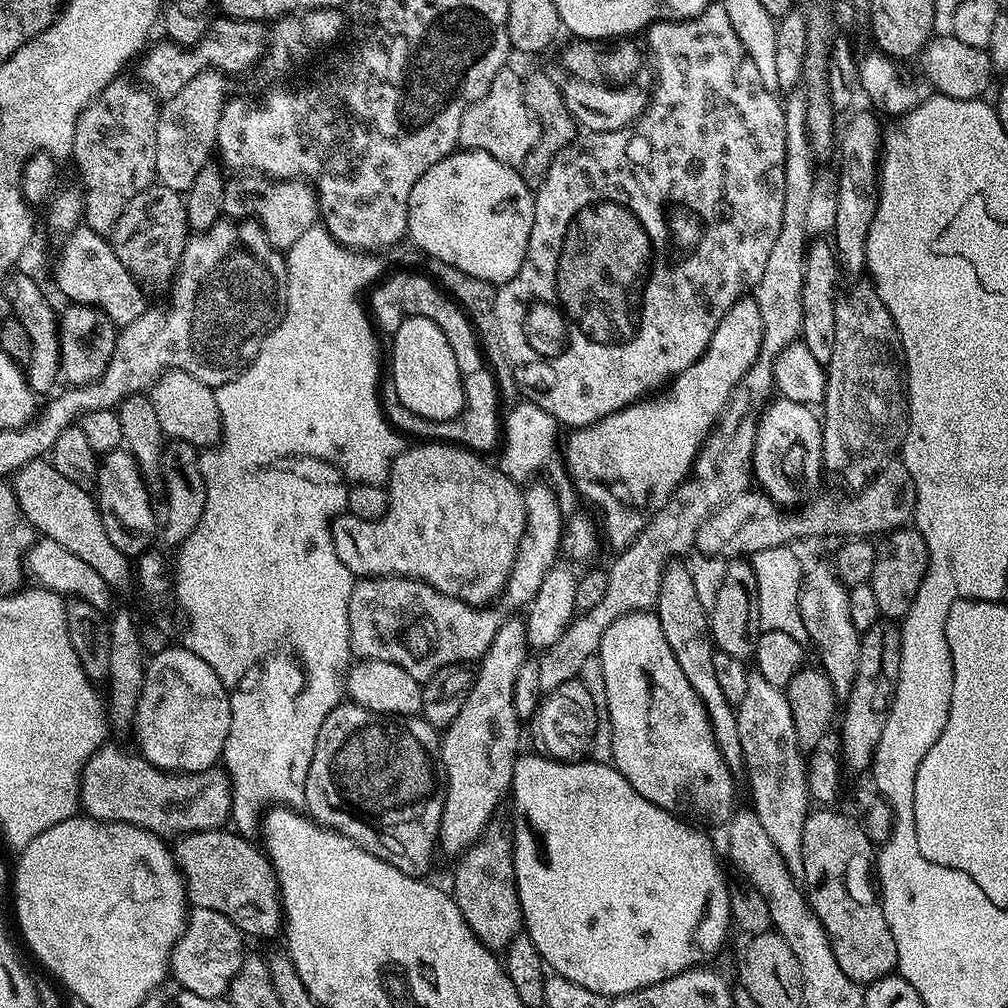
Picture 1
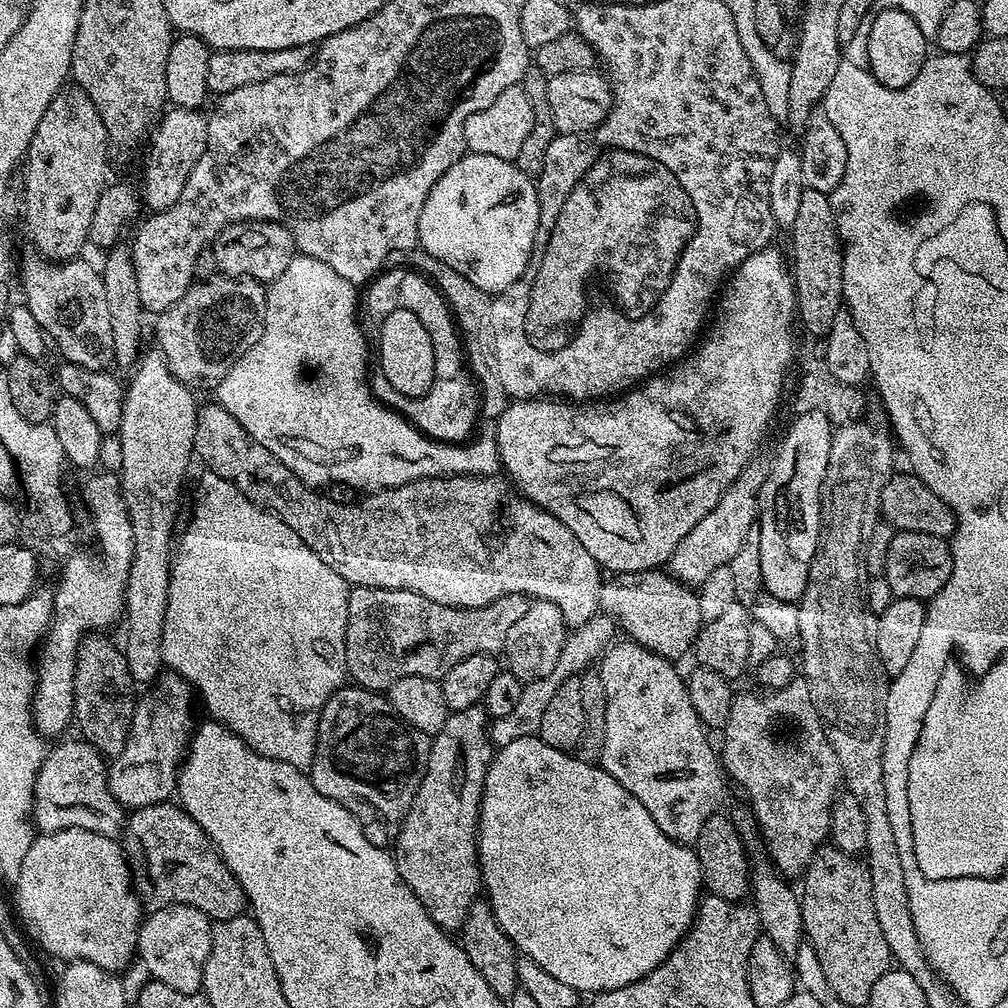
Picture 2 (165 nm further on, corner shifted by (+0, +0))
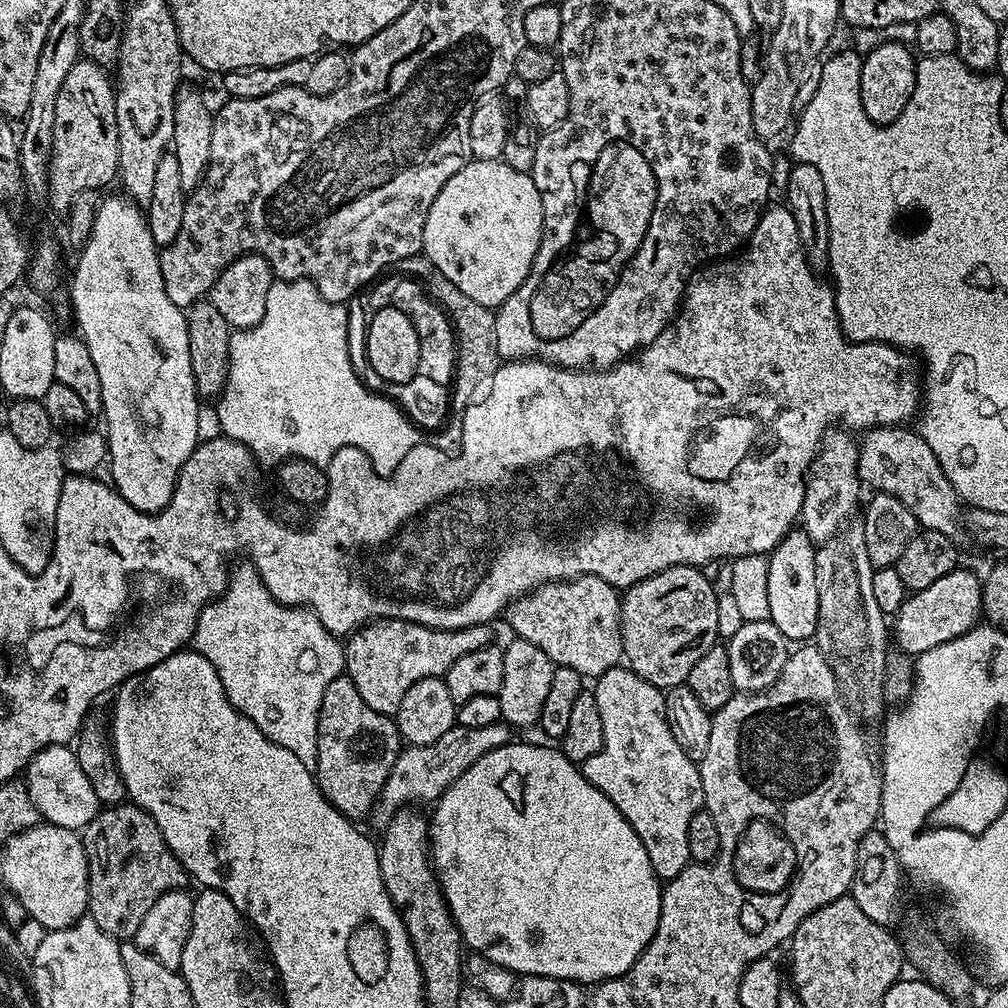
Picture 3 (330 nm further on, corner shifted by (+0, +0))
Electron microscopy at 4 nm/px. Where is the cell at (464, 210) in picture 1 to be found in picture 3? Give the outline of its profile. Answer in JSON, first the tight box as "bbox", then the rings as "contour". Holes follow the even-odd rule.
{"bbox":[422,159,543,310],"contour":[[[471,159],[446,182],[446,186],[442,186],[438,198],[434,198],[434,206],[430,206],[430,214],[426,214],[422,252],[434,262],[436,269],[454,282],[454,286],[458,286],[458,290],[462,290],[462,294],[495,310],[522,286],[526,274],[530,274],[543,233],[542,194],[538,194],[538,186],[534,186],[531,175],[506,166],[503,159]]]}

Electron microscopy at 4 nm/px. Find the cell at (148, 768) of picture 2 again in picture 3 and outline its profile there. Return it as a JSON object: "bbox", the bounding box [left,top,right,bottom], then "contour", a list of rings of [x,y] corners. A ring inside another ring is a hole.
{"bbox":[26,744,102,830],"contour":[[[63,744],[43,748],[29,762],[26,783],[30,802],[34,802],[37,813],[54,826],[82,830],[102,811],[98,794],[94,794],[94,786],[90,786],[90,778],[86,778],[86,774],[82,774],[82,766],[78,766],[75,751]]]}

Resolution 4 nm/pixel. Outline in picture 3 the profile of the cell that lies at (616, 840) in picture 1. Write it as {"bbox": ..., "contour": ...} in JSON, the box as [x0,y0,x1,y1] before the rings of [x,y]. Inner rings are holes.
{"bbox":[428,742,662,986],"contour":[[[509,742],[498,750],[490,750],[490,754],[482,754],[482,758],[478,758],[478,762],[474,762],[466,774],[459,776],[440,793],[428,825],[432,866],[460,937],[475,955],[484,957],[492,964],[506,966],[506,970],[521,977],[549,976],[559,980],[574,980],[581,986],[595,986],[601,980],[609,980],[630,970],[642,950],[646,950],[650,938],[654,938],[660,917],[662,881],[650,866],[650,854],[646,854],[642,838],[638,838],[638,834],[634,834],[634,826],[622,818],[622,810],[618,810],[618,806],[614,806],[614,802],[610,802],[610,798],[606,798],[598,786],[591,784],[578,765],[570,762],[570,758],[566,758],[559,747],[516,743]]]}

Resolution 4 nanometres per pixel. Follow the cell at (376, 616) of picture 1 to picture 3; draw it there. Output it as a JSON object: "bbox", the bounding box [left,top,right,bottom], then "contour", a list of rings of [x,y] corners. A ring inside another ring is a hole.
{"bbox":[344,620,493,717],"contour":[[[373,620],[347,637],[344,644],[346,675],[358,686],[358,694],[362,694],[362,702],[366,702],[370,710],[395,717],[406,690],[410,690],[414,682],[431,676],[443,677],[450,666],[470,654],[470,650],[489,647],[493,643],[492,630],[487,624],[442,630],[405,620]]]}

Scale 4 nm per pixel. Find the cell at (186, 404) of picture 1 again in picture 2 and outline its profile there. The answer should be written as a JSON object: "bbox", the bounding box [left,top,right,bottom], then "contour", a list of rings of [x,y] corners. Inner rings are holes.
{"bbox":[194,402,602,626],"contour":[[[219,402],[211,403],[206,405],[205,408],[203,405],[196,413],[194,452],[198,460],[200,456],[201,462],[208,467],[207,471],[211,475],[220,476],[226,482],[230,482],[235,488],[242,490],[242,494],[246,494],[246,498],[250,498],[250,502],[254,502],[259,508],[265,508],[267,512],[272,512],[282,522],[286,522],[286,526],[290,526],[290,530],[294,530],[294,534],[298,534],[298,538],[302,538],[302,542],[306,542],[306,546],[310,546],[310,550],[314,554],[318,554],[318,558],[322,558],[322,562],[326,562],[326,566],[330,566],[330,570],[334,570],[334,574],[342,574],[342,578],[349,586],[357,588],[393,588],[394,590],[409,588],[411,592],[423,592],[425,594],[448,592],[446,602],[455,608],[484,608],[491,600],[496,599],[498,594],[505,592],[546,594],[546,599],[554,602],[554,606],[558,606],[558,610],[562,610],[562,618],[565,625],[568,626],[584,624],[589,618],[600,612],[600,586],[602,583],[600,563],[593,558],[590,550],[586,550],[586,546],[582,546],[582,542],[578,542],[574,538],[574,534],[566,525],[558,522],[558,518],[554,518],[554,514],[550,514],[544,508],[539,508],[538,505],[520,495],[519,491],[503,475],[427,476],[425,480],[415,480],[406,486],[387,488],[381,492],[365,495],[363,498],[357,499],[355,504],[334,502],[323,491],[317,490],[315,487],[305,484],[303,480],[298,479],[285,464],[278,462],[278,458],[274,458],[274,454],[270,454],[270,450],[266,450],[266,446],[262,446],[259,442],[253,440],[248,431],[238,422],[238,418],[234,418],[234,414],[230,414],[230,410],[226,410]]]}

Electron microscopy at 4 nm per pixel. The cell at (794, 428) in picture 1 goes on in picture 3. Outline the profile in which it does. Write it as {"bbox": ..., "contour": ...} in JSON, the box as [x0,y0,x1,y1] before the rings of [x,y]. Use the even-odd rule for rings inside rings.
{"bbox":[767,527,818,642],"contour":[[[793,527],[778,542],[774,551],[767,553],[769,574],[767,593],[769,595],[769,616],[774,626],[790,642],[808,642],[816,635],[818,620],[818,586],[814,578],[814,554],[816,548],[804,529]]]}

